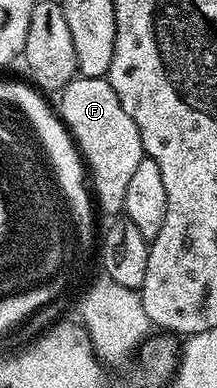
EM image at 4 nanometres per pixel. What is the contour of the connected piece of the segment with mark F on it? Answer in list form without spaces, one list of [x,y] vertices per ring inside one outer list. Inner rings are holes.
[[[75,76],[74,80],[69,81],[65,89],[61,90],[60,97],[60,118],[85,162],[97,208],[102,208],[106,213],[121,214],[128,183],[144,156],[136,123],[132,123],[128,111],[124,111],[116,91],[112,91],[106,77]]]

